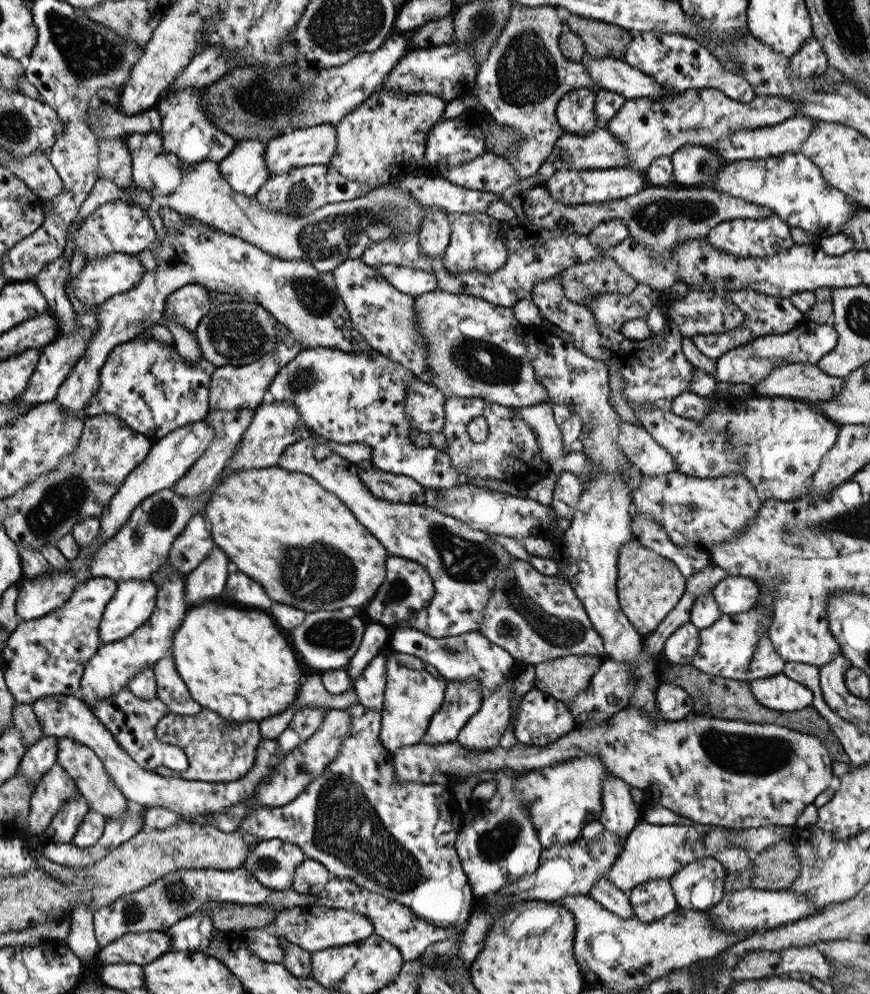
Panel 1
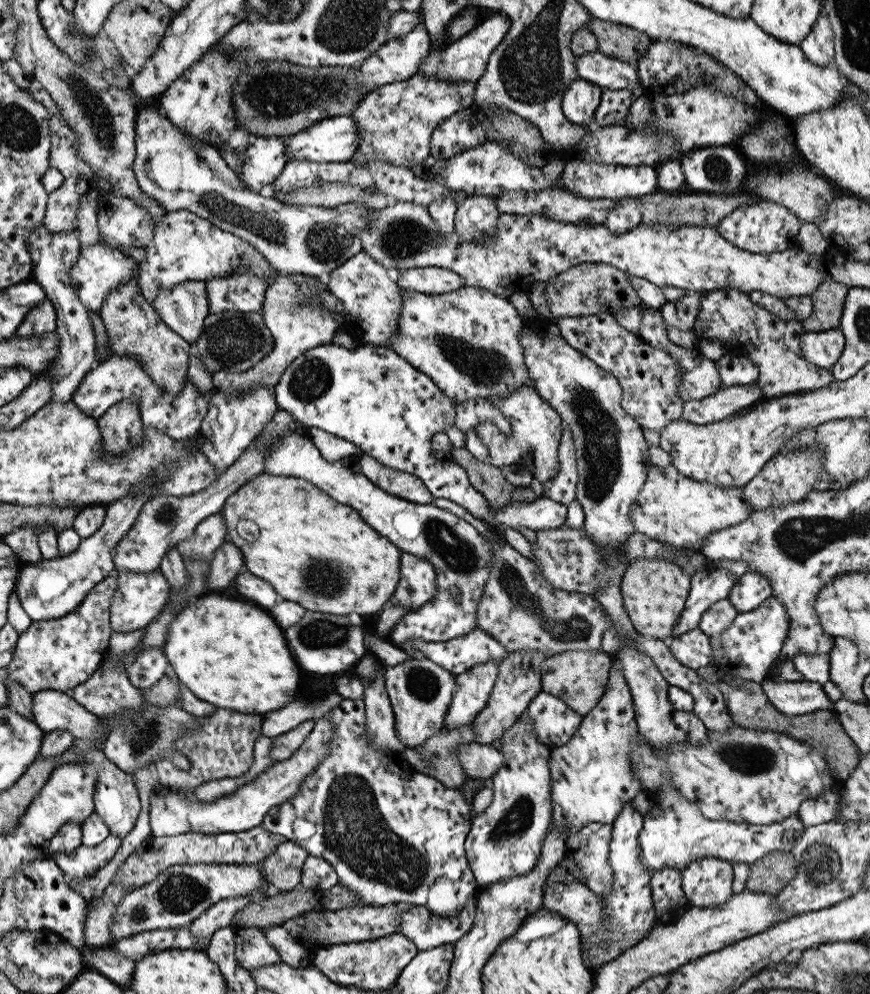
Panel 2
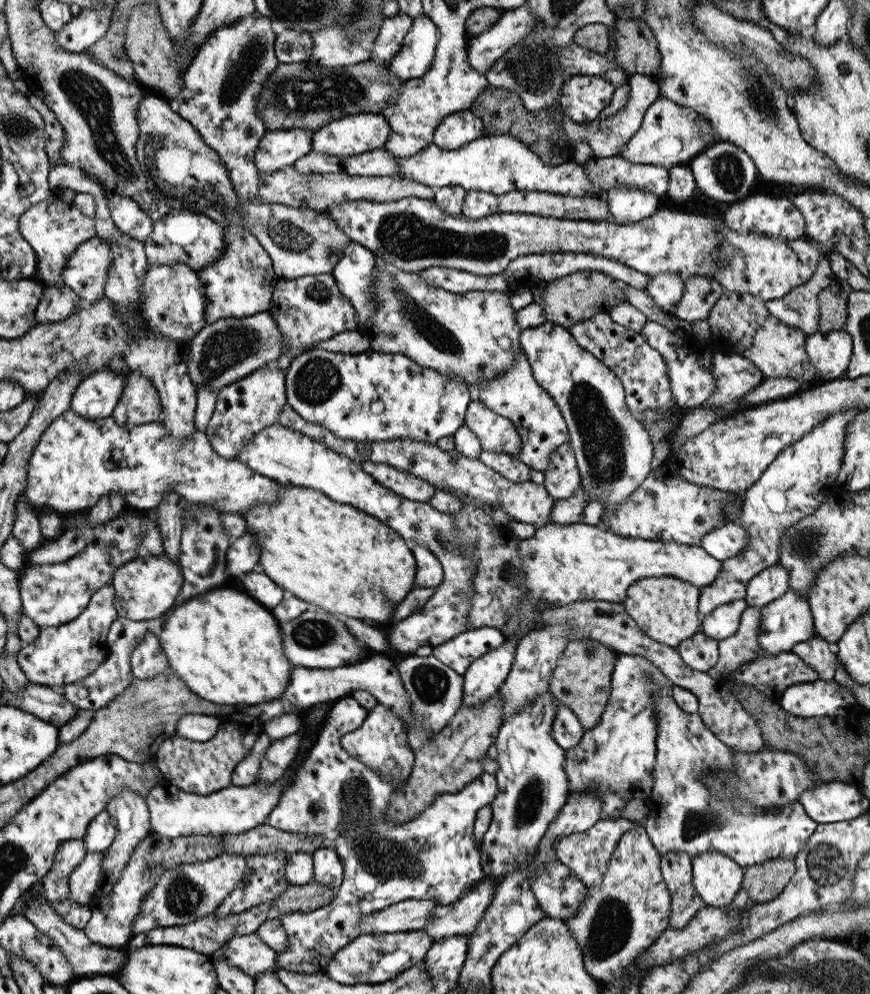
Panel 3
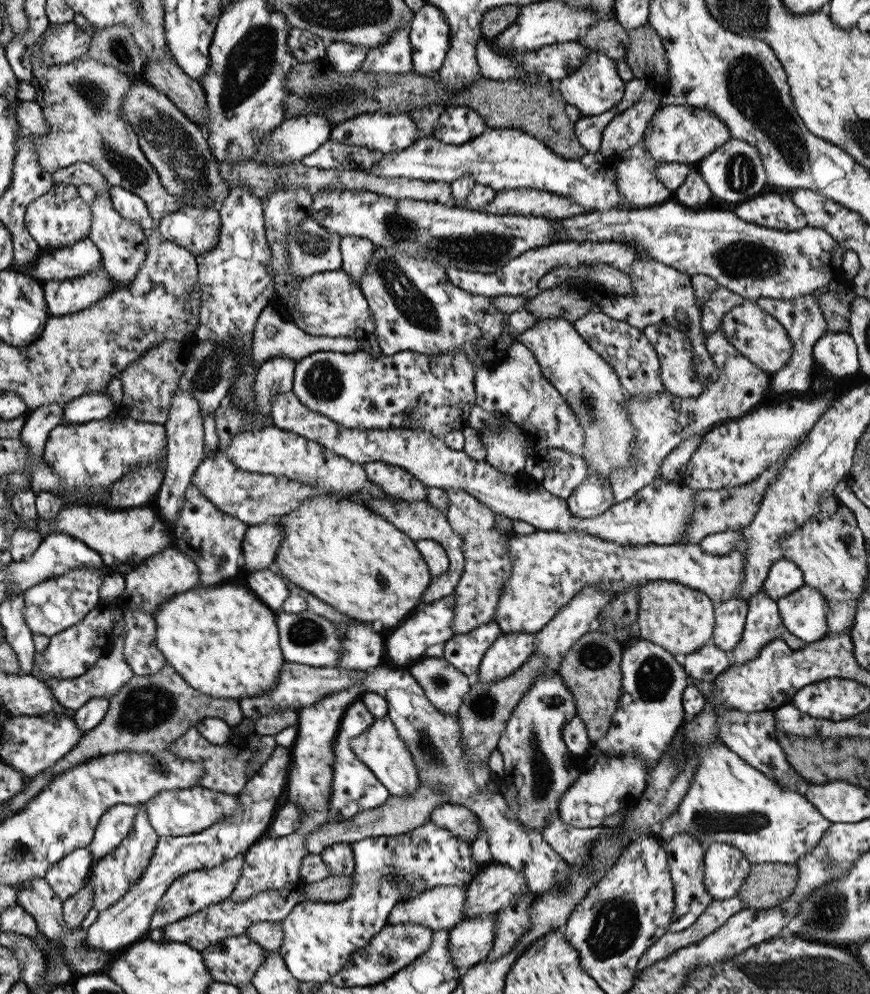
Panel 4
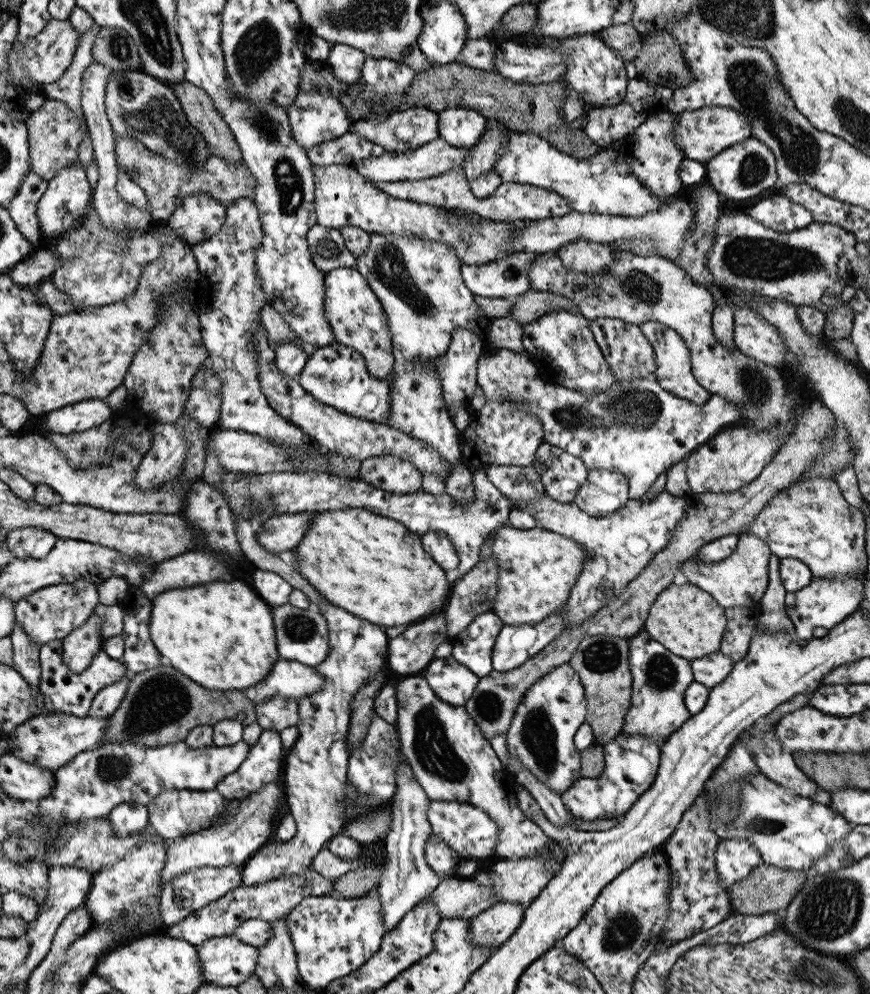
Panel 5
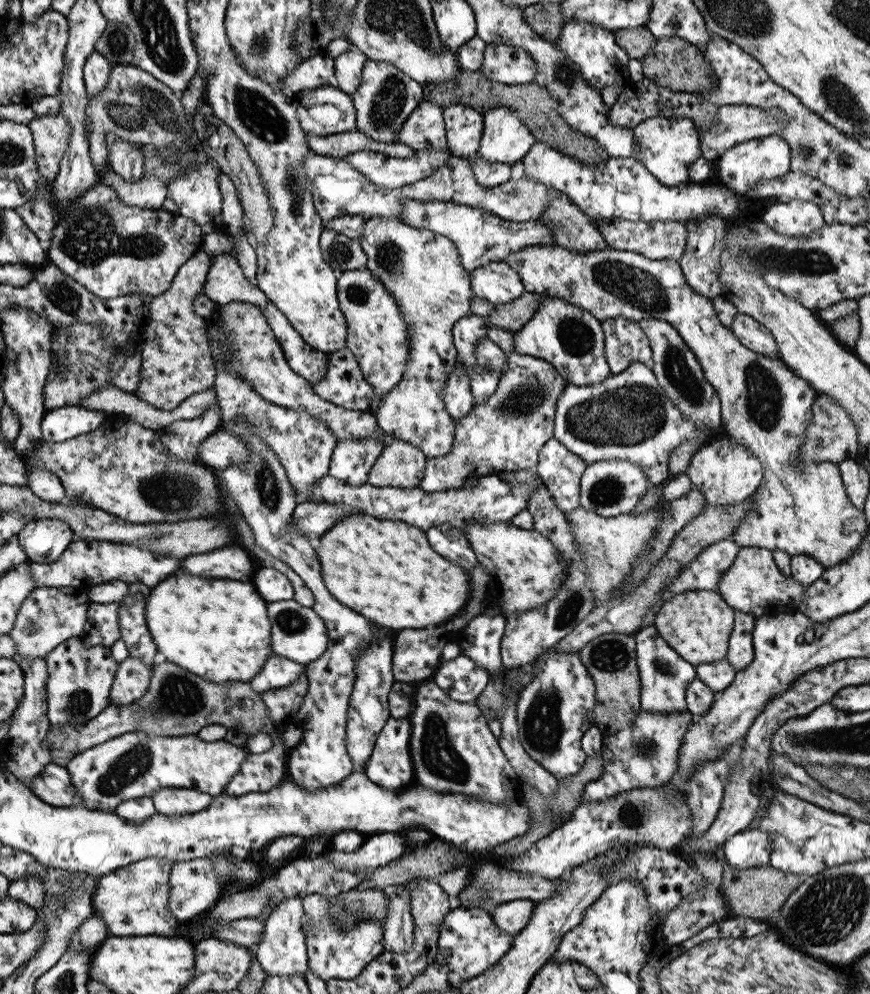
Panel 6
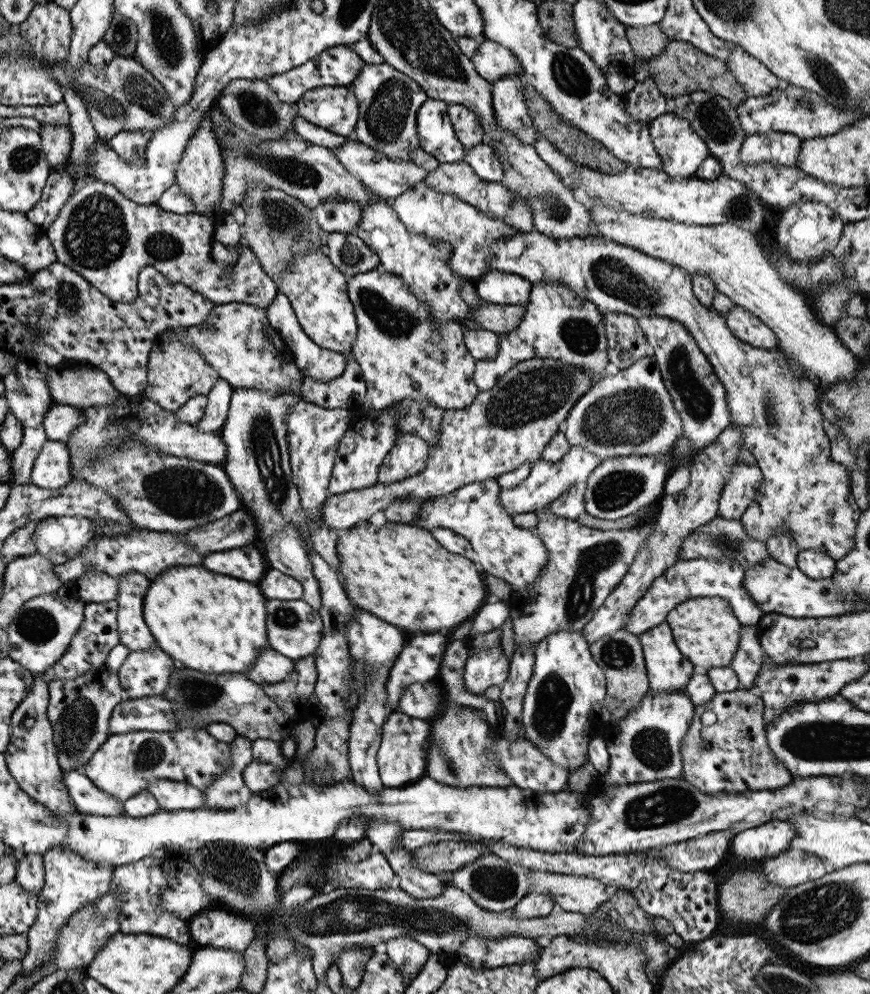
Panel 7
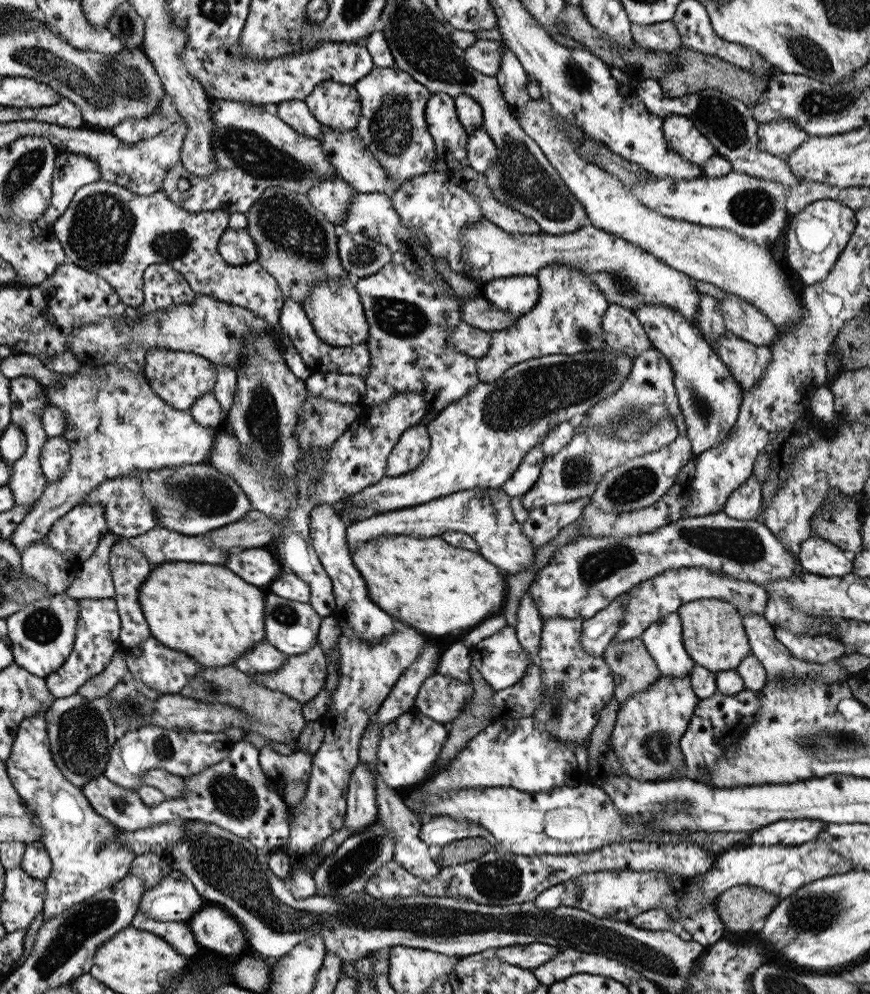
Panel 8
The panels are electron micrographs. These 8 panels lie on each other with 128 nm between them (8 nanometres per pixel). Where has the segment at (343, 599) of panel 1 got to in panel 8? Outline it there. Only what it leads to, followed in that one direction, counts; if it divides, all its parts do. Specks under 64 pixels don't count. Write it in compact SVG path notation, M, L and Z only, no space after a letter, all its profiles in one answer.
M381 534L361 546L349 549L349 557L363 576L365 588L369 590L369 599L385 610L390 617L399 622L407 622L418 632L427 632L443 636L457 628L477 626L491 614L499 612L505 602L505 574L499 568L487 562L481 554L449 546L439 537L413 538L401 534Z

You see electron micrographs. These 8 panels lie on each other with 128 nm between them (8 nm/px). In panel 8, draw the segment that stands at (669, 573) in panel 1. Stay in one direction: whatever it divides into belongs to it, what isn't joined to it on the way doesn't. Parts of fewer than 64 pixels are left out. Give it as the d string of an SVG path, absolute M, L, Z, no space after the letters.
M699 599L686 602L675 613L681 619L683 647L695 665L712 673L727 669L734 671L747 654L752 654L741 616L731 603L719 599Z

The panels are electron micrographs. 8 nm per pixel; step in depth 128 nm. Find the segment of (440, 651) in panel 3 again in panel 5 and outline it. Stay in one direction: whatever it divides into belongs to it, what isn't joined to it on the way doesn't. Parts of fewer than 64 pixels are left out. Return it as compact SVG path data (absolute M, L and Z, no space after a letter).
M493 610L475 616L468 628L450 638L451 657L465 665L477 677L486 677L492 671L491 648L503 625Z

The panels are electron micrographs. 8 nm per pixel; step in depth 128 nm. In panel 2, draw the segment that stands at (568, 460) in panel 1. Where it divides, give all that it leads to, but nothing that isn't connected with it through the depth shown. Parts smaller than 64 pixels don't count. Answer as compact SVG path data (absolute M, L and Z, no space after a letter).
M522 385L503 397L491 398L491 401L512 426L512 434L505 437L503 444L499 442L499 446L487 446L488 456L491 456L490 464L500 467L518 463L525 466L535 480L541 483L553 477L557 473L557 451L562 432L560 416L531 385Z

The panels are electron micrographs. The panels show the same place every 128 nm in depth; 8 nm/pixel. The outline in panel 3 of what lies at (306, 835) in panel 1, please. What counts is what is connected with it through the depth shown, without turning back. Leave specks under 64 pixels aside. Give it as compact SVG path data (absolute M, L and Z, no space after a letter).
M350 696L332 703L316 742L295 774L295 780L284 788L265 820L270 827L283 832L323 837L322 848L333 850L344 869L341 884L335 889L335 898L329 905L309 912L287 911L279 916L287 938L287 949L277 953L276 968L299 974L323 972L337 950L341 950L345 944L350 944L353 937L361 935L361 929L357 927L359 918L365 918L386 906L409 899L435 899L439 905L448 905L457 901L484 877L481 858L473 840L473 824L477 808L490 805L497 795L495 776L483 772L461 791L435 797L415 818L409 818L407 822L389 822L385 818L385 807L392 794L401 790L404 784L397 787L387 785L373 774L373 770L349 757L340 746L340 738L359 728L366 714L367 711Z

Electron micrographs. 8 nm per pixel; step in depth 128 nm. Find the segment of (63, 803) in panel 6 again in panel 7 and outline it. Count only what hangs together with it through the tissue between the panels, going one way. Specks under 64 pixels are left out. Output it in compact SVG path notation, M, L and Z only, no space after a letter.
M61 770L68 796L77 812L97 814L97 816L121 816L124 814L123 802L104 794L97 786L77 770Z

